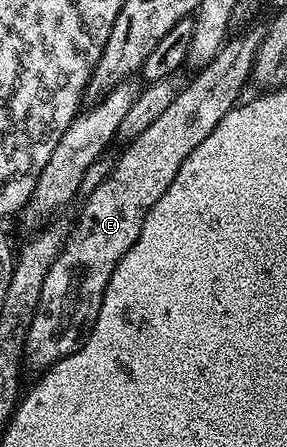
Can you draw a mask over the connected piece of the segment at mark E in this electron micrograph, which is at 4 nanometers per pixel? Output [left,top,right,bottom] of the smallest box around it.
[24,29,265,373]

